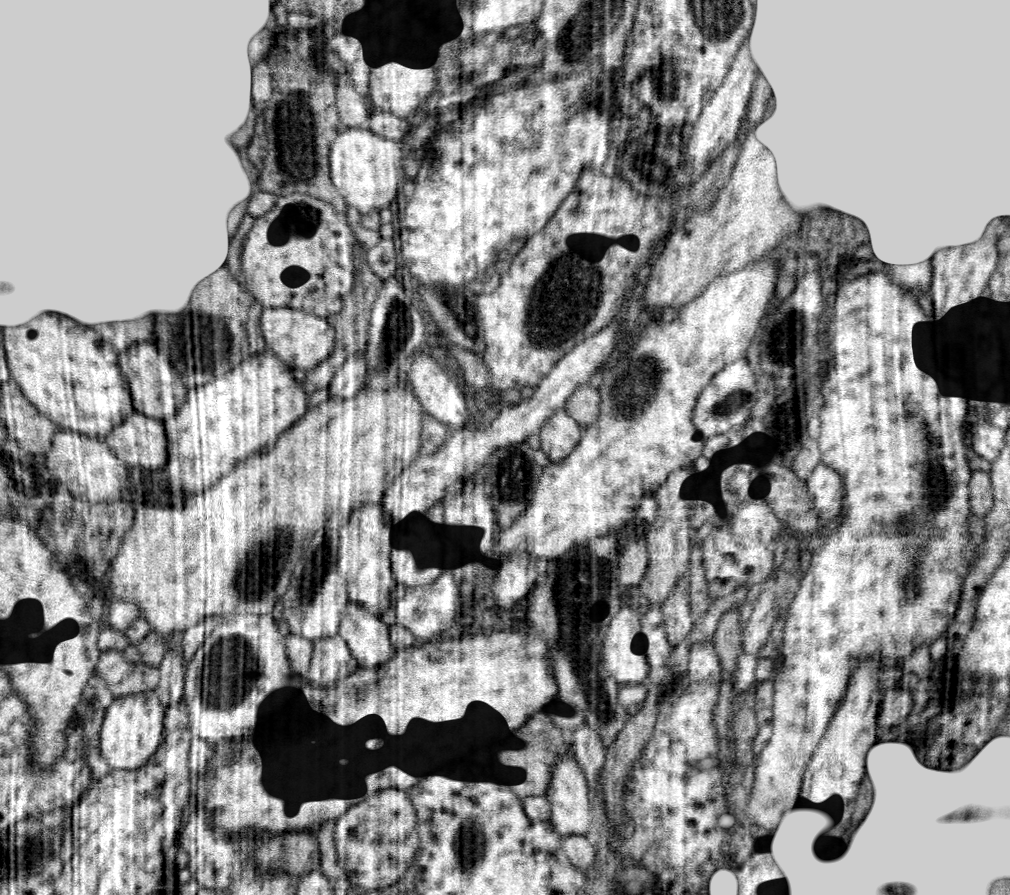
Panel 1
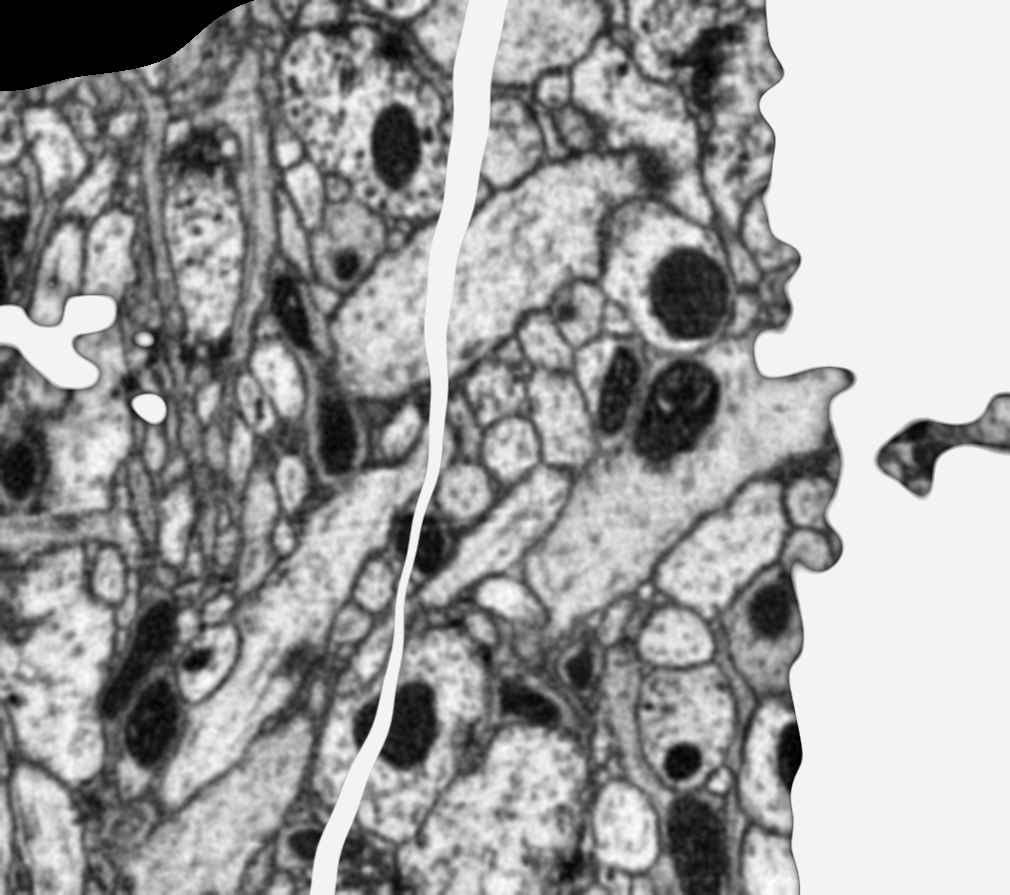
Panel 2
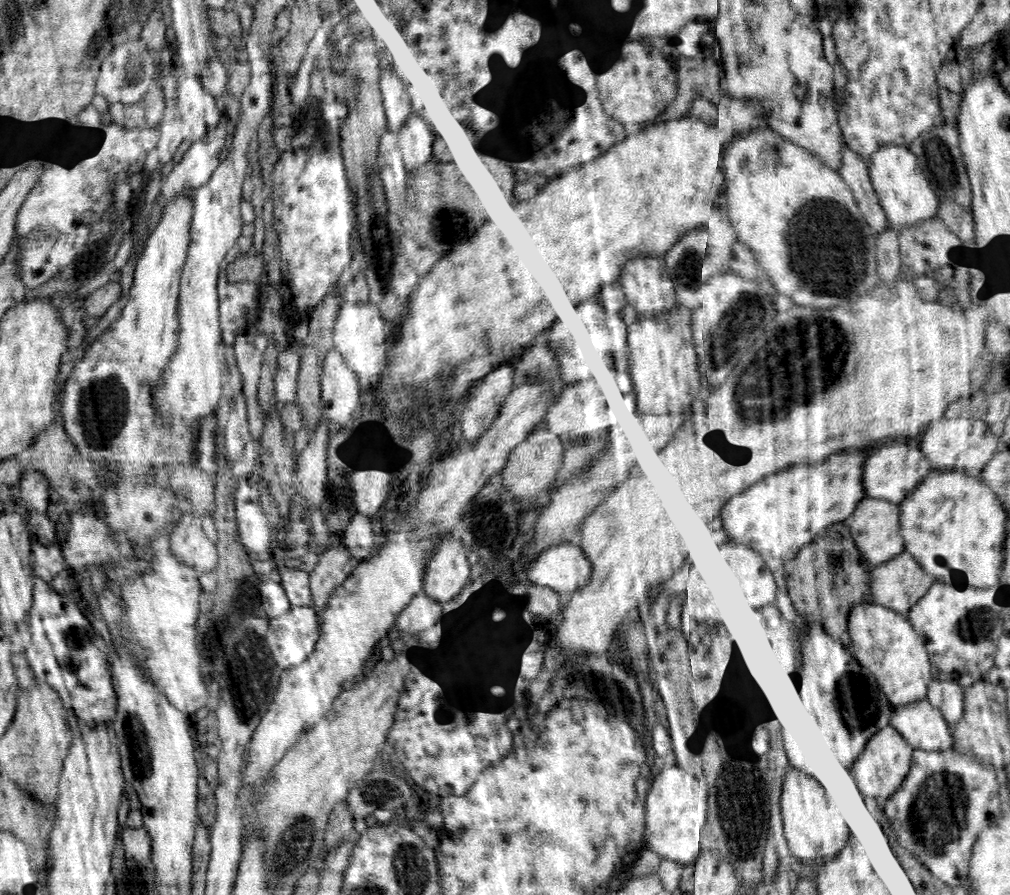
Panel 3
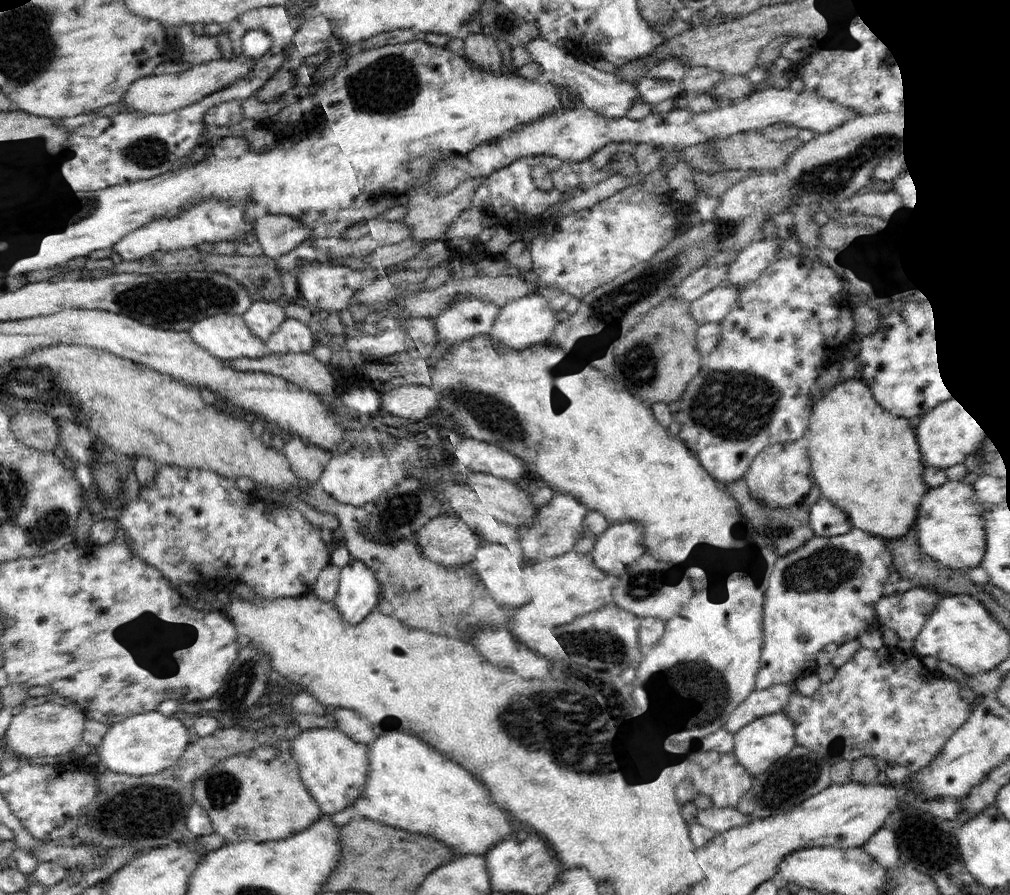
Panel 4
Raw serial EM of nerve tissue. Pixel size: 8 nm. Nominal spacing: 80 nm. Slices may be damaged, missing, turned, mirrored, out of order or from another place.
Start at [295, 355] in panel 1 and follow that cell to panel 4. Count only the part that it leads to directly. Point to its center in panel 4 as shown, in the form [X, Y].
[333, 767]

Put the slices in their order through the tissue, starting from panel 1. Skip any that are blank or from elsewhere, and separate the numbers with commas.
1, 2, 3, 4

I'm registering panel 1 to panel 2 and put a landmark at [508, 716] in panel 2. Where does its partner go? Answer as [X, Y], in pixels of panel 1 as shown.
[470, 289]

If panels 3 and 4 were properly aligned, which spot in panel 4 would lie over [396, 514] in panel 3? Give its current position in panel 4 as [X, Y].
[392, 426]

